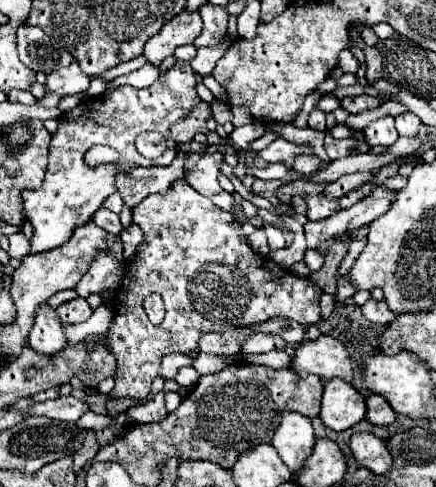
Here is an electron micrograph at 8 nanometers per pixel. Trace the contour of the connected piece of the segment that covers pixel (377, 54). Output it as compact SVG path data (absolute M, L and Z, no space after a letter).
M365 46L365 64L367 64L367 82L381 78L383 74L383 54L377 46Z

